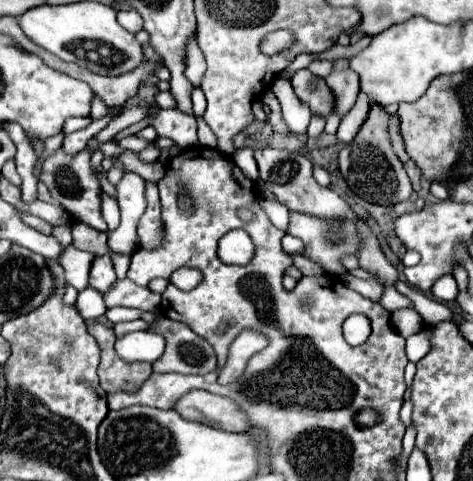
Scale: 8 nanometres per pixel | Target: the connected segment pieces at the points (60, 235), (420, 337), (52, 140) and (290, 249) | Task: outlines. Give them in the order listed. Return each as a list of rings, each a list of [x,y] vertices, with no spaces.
[[[65,224],[65,226],[55,226],[51,234],[59,240],[59,244],[65,244],[65,246],[71,244],[71,226],[69,226],[69,224]]]
[[[423,328],[421,332],[417,332],[417,334],[413,334],[413,336],[407,338],[407,358],[411,362],[419,362],[429,352],[431,344],[429,344],[429,334],[427,332],[429,330]]]
[[[60,132],[59,134],[46,139],[42,158],[43,159],[47,158],[49,155],[55,152],[58,148],[60,148],[62,145],[63,139],[64,139],[63,132]]]
[[[285,234],[283,236],[283,240],[281,240],[281,244],[283,244],[283,250],[287,252],[287,254],[296,254],[304,255],[304,246],[297,240],[297,238],[293,238],[293,236],[289,236],[289,234]]]

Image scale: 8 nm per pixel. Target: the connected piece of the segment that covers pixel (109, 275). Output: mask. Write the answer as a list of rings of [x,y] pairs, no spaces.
[[[111,254],[95,256],[91,262],[91,270],[89,270],[89,286],[95,288],[97,292],[105,294],[115,284],[115,280],[117,280],[117,276],[113,270]]]

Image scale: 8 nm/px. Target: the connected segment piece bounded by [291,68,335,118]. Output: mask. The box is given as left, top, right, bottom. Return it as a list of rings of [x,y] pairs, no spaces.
[[[307,68],[305,70],[297,70],[293,74],[293,92],[301,102],[307,102],[307,106],[311,108],[311,112],[315,116],[323,116],[327,118],[333,108],[335,108],[335,98],[331,96],[331,90],[327,88],[323,78],[313,76]]]

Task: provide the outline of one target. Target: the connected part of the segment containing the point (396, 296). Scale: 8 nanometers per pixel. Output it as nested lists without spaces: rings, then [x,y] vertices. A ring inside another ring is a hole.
[[[387,288],[385,290],[385,296],[381,296],[381,306],[383,308],[387,308],[387,310],[399,310],[399,308],[413,308],[413,302],[407,298],[407,296],[403,296],[403,294],[399,294],[395,288]]]

